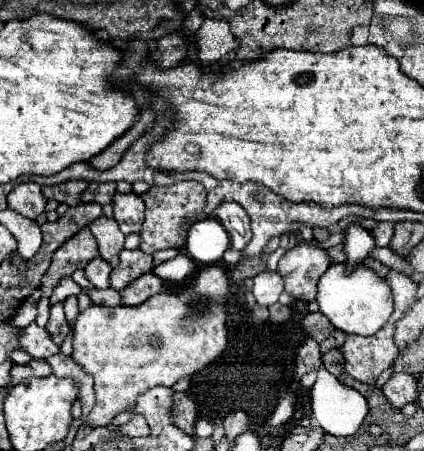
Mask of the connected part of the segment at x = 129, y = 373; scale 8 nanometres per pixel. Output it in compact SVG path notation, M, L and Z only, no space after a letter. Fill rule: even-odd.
M208 266L204 268L194 286L182 294L162 292L138 306L90 306L88 310L80 312L74 322L74 338L72 338L72 360L94 378L94 392L96 404L86 418L88 426L110 426L112 418L130 408L136 402L136 396L144 394L154 386L172 386L182 376L190 376L210 364L216 356L220 356L228 344L226 336L226 312L224 312L224 296L228 294L228 278L222 266ZM206 300L208 310L198 312L196 304Z

